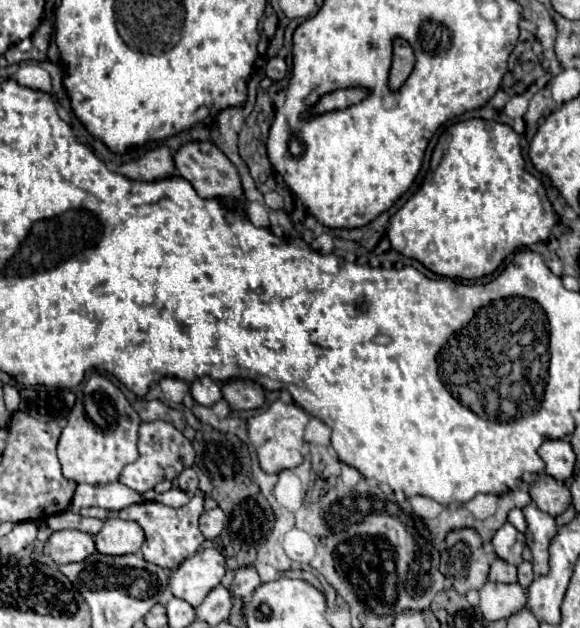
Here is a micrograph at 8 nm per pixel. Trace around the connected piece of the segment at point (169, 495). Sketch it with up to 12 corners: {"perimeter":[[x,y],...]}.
{"perimeter":[[176,487],[163,494],[146,491],[142,501],[157,501],[172,507],[184,506],[188,495]]}

